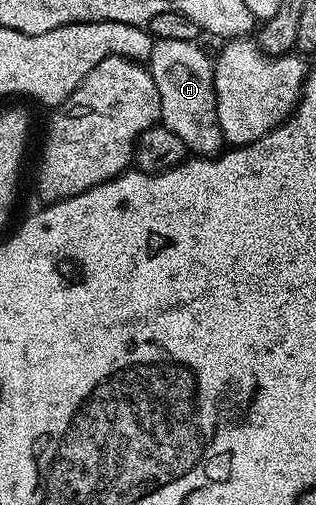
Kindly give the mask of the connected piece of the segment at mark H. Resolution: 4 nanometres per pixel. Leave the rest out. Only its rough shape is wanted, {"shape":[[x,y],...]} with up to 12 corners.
{"shape":[[155,40],[161,122],[195,156],[224,149],[198,41]]}

